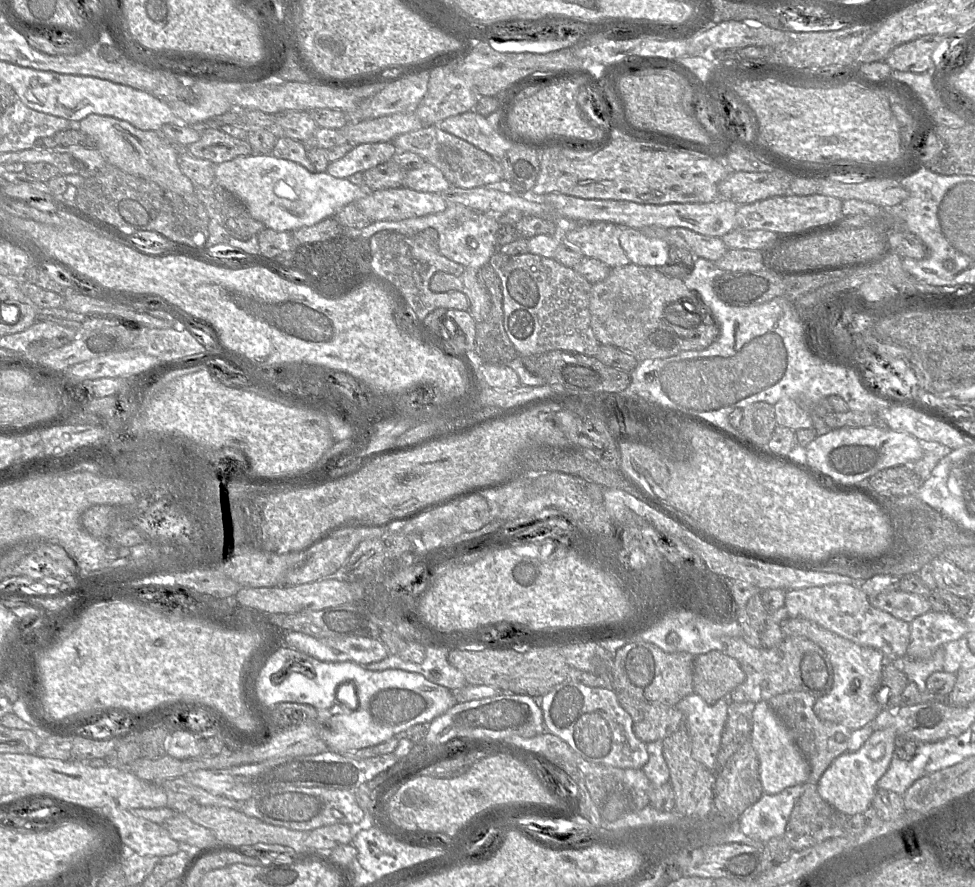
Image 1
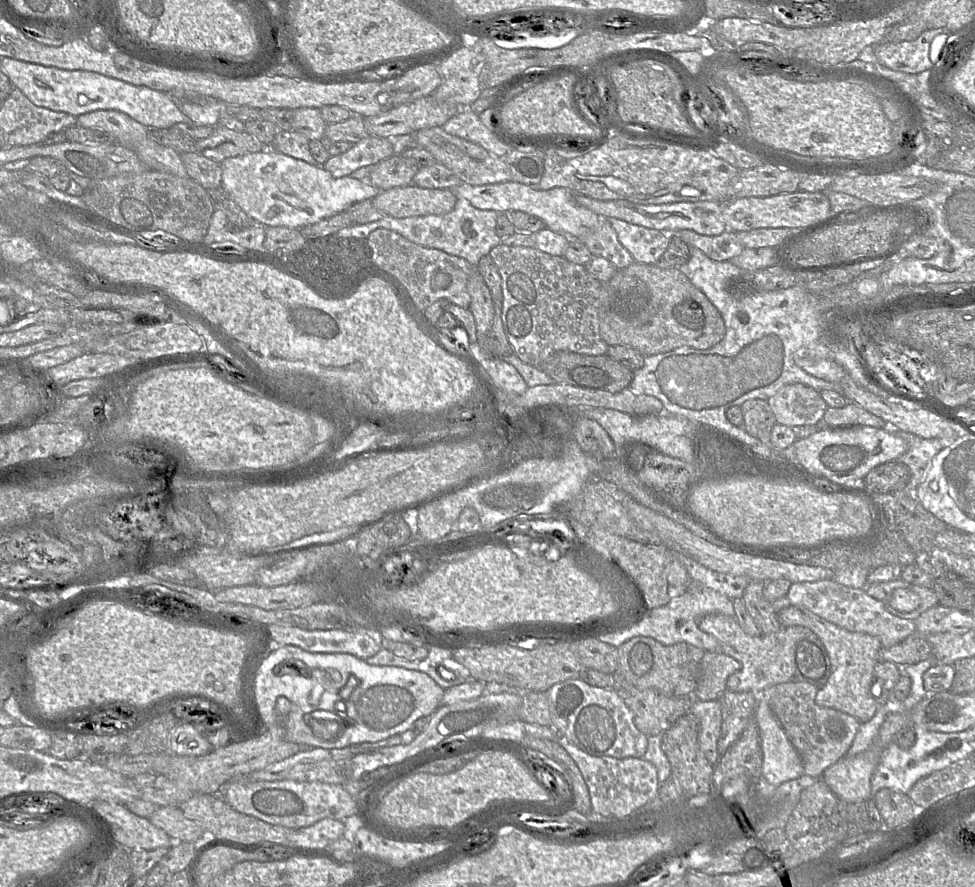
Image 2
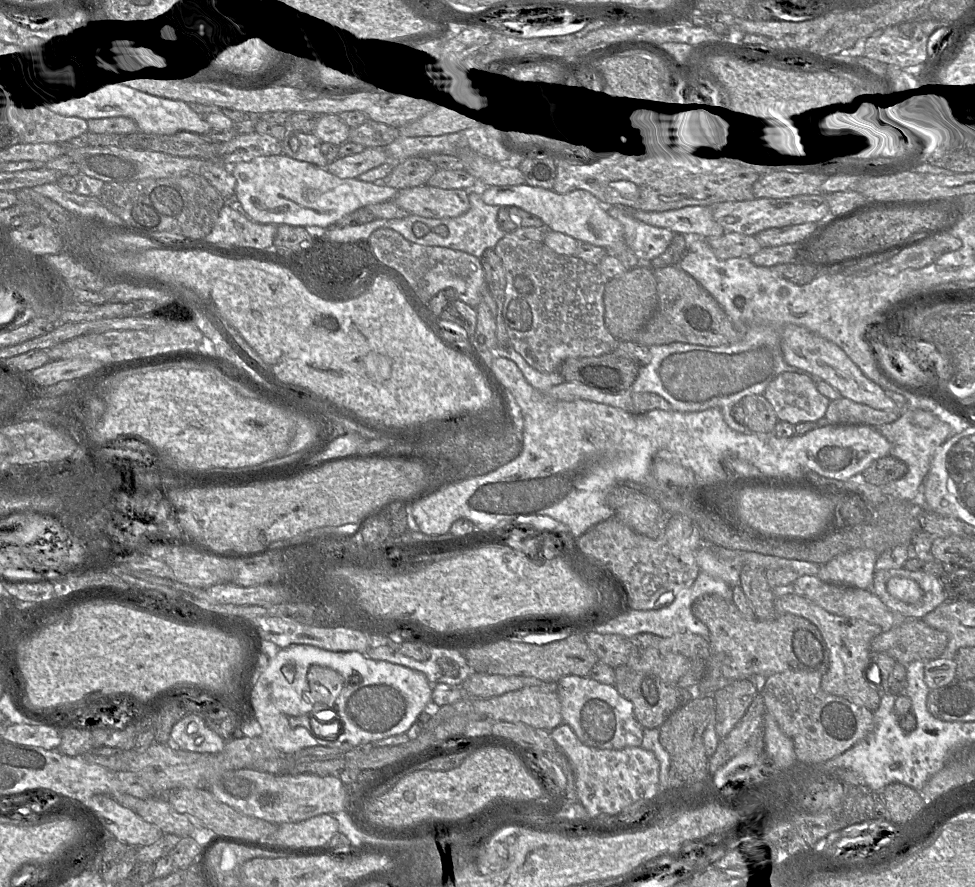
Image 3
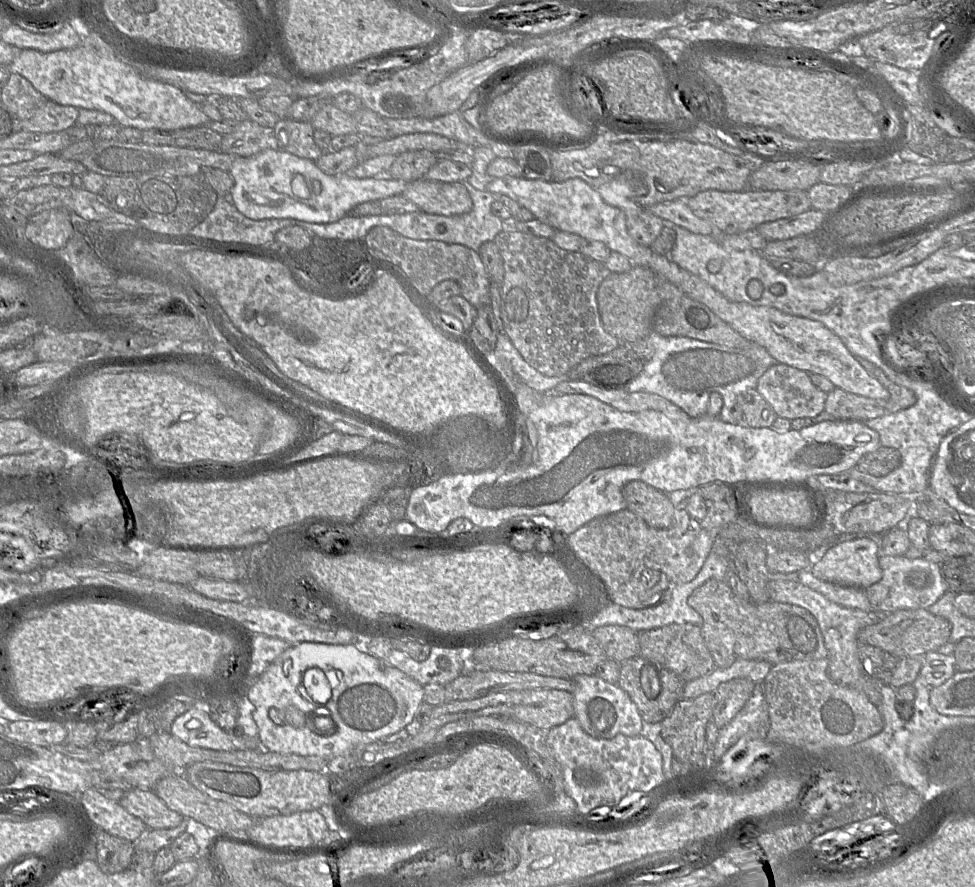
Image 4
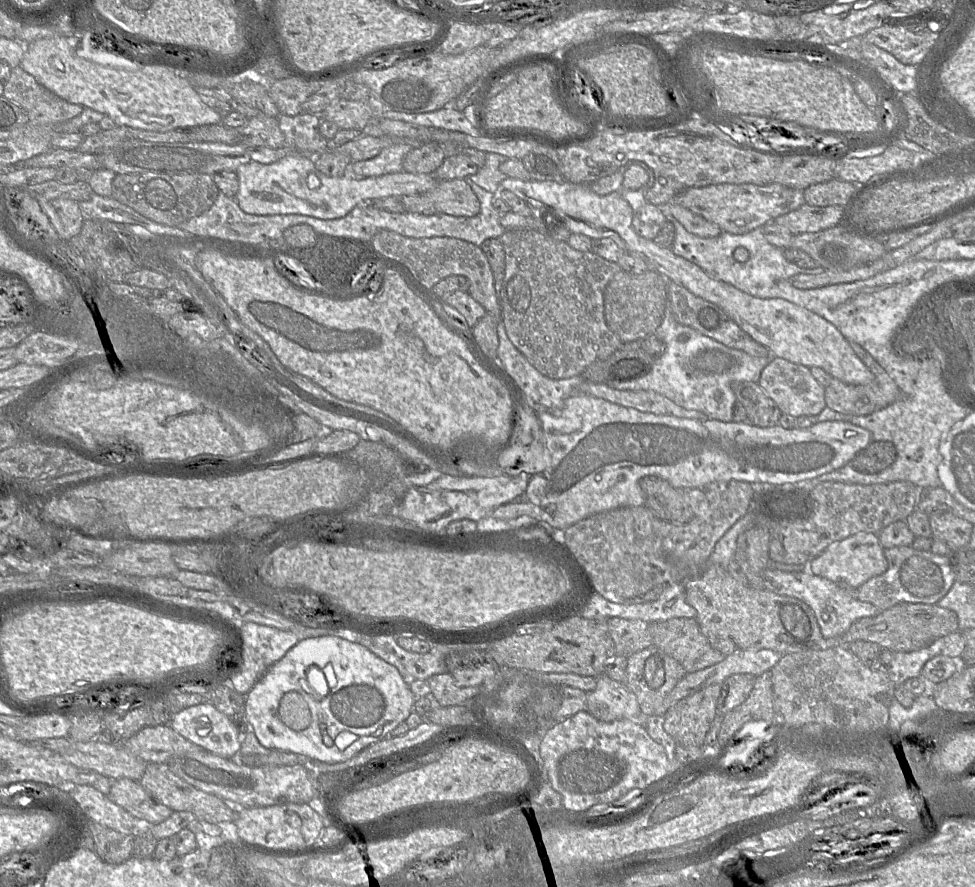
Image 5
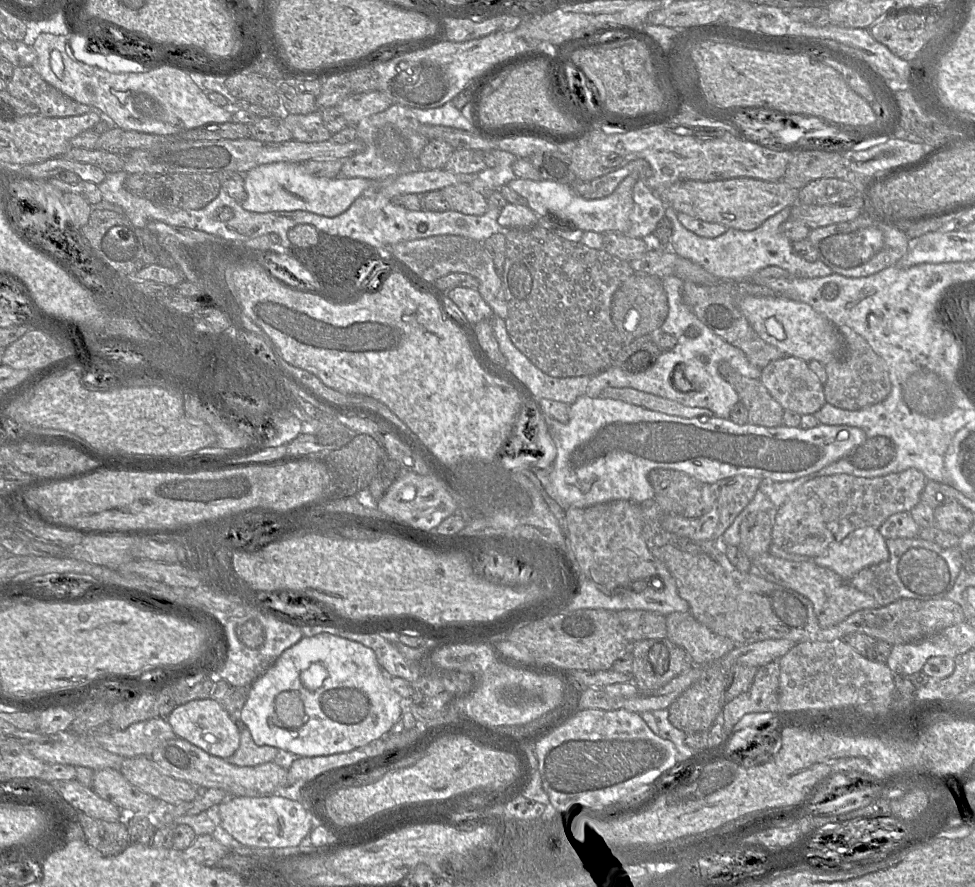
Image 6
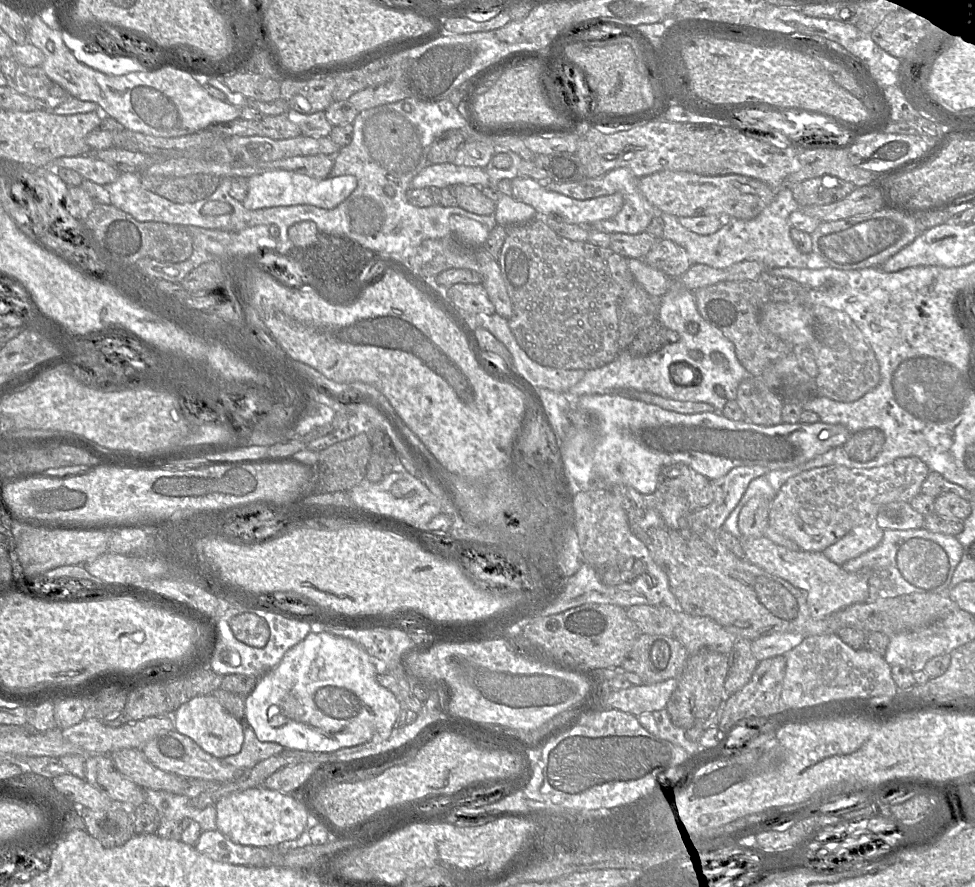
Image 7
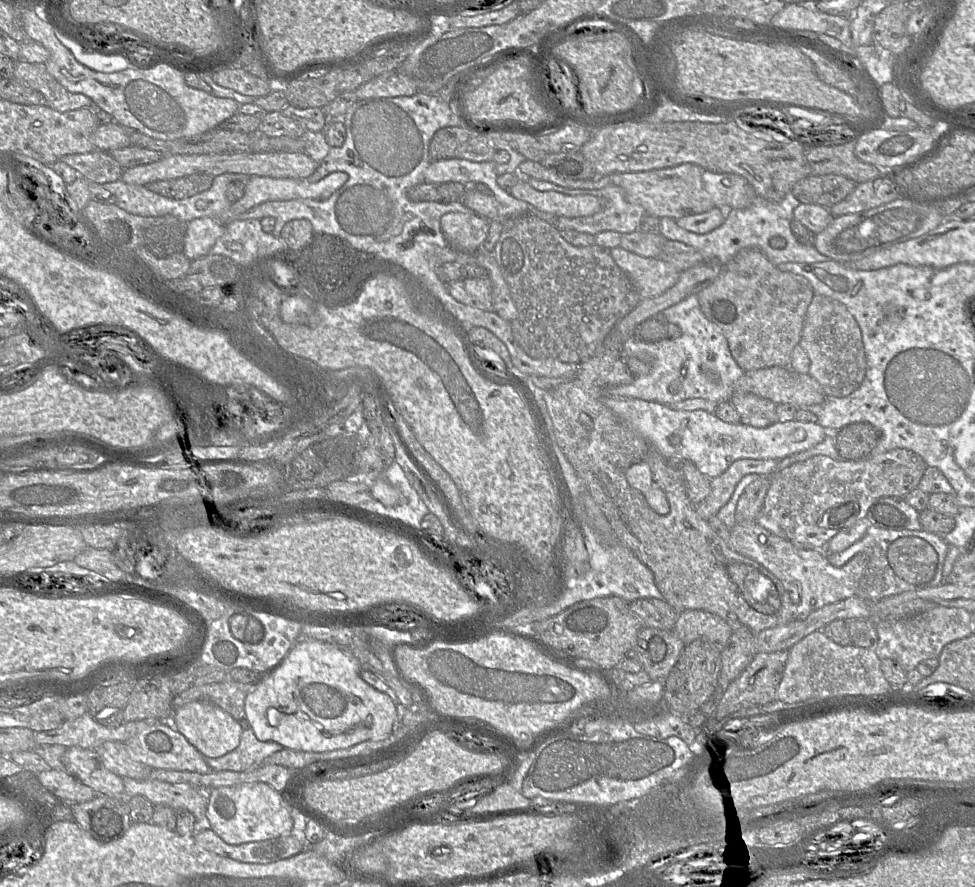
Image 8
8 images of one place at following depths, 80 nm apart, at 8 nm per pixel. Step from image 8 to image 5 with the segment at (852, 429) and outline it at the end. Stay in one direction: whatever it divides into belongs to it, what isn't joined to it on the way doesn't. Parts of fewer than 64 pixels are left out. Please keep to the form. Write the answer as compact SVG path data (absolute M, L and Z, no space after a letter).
M872 441L860 450L848 463L863 473L878 473L891 466L897 458L897 450L891 442Z

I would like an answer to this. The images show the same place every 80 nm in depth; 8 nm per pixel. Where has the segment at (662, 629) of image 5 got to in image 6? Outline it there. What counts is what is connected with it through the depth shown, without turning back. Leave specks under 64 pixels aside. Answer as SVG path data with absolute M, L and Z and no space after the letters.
M690 612L666 616L667 638L690 655L694 665L709 665L728 654L737 645L715 634L697 621Z

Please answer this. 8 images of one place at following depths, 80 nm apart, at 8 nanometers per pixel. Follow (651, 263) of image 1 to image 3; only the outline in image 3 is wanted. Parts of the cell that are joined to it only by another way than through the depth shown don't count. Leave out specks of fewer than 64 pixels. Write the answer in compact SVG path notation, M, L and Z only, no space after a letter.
M607 207L608 213L622 225L624 229L624 242L639 258L640 262L649 263L651 260L664 253L674 233L668 229L651 226L636 220L624 210L624 208L619 207Z

